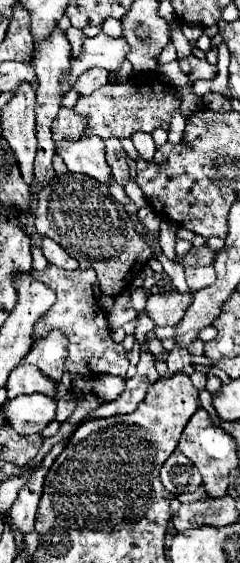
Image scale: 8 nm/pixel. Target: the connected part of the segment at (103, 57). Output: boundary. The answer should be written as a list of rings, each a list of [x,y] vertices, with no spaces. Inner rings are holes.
[[[98,33],[96,37],[86,37],[80,55],[70,57],[70,69],[62,77],[62,93],[66,95],[86,69],[102,65],[104,69],[116,71],[124,59],[126,59],[126,43],[122,41],[122,37],[114,39],[104,33]]]

